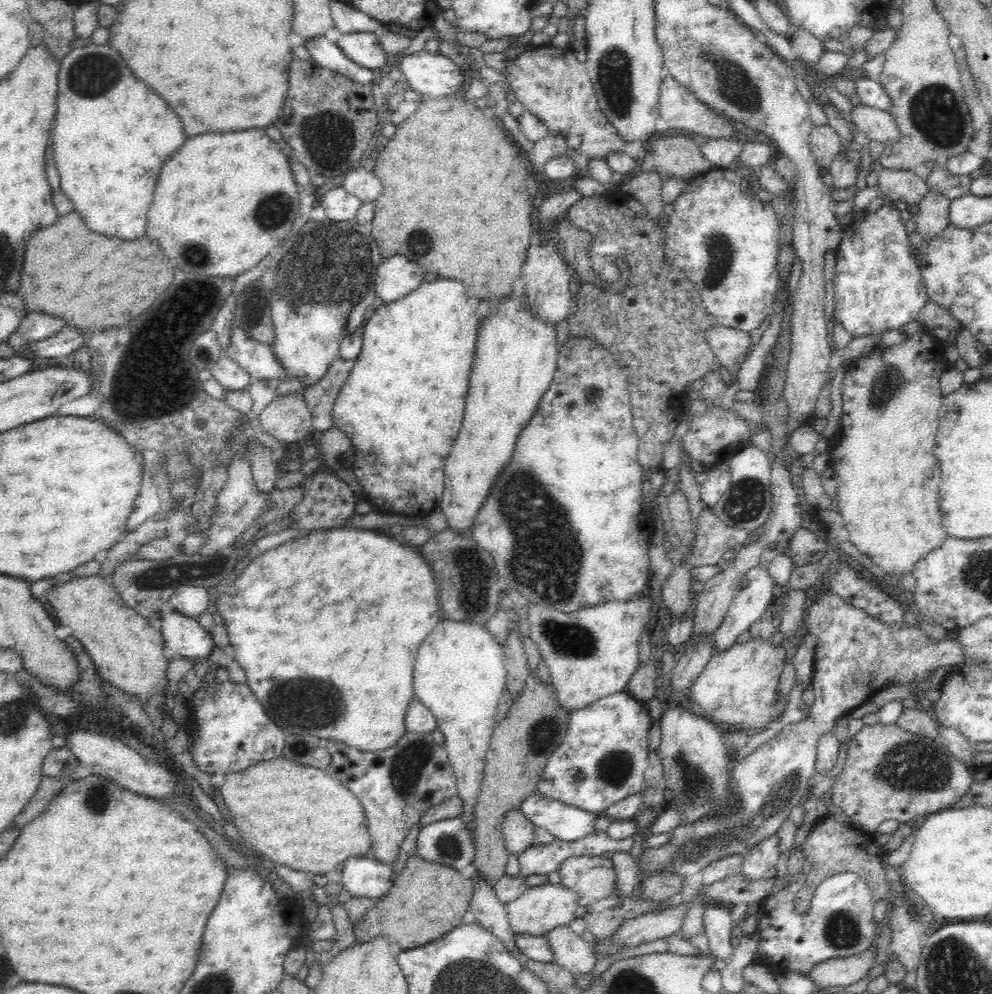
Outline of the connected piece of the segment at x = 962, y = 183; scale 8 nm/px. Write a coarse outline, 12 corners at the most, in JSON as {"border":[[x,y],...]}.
{"border":[[936,162],[926,183],[951,201],[970,194],[969,176]]}

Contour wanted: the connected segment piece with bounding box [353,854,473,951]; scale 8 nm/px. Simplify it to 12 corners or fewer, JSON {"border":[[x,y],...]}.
{"border":[[414,854],[353,928],[396,951],[460,924],[472,882]]}

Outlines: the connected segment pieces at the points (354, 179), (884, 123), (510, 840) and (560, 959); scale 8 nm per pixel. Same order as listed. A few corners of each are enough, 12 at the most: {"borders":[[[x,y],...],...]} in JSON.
{"borders":[[[362,164],[345,172],[346,192],[374,202],[380,177]],[[860,104],[847,117],[857,131],[886,144],[898,127],[888,111]],[[520,808],[502,823],[505,849],[519,856],[533,845],[534,825]],[[569,925],[545,937],[552,962],[575,976],[595,963],[591,945]]]}

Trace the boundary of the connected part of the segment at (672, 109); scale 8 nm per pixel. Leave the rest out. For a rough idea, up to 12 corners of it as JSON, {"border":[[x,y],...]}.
{"border":[[669,75],[658,110],[669,128],[735,139],[731,119]]}

